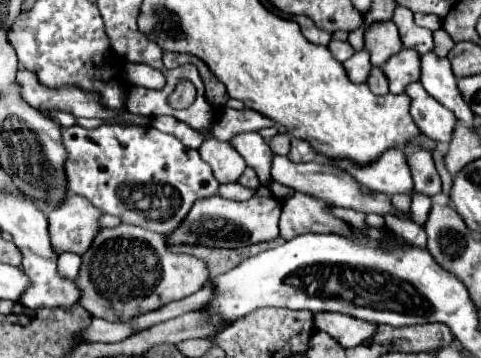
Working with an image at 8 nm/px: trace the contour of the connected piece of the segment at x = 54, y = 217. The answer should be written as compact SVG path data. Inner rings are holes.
M76 194L66 196L62 206L58 204L48 212L48 232L50 232L50 246L54 254L74 252L84 254L98 232L98 210L78 198Z

